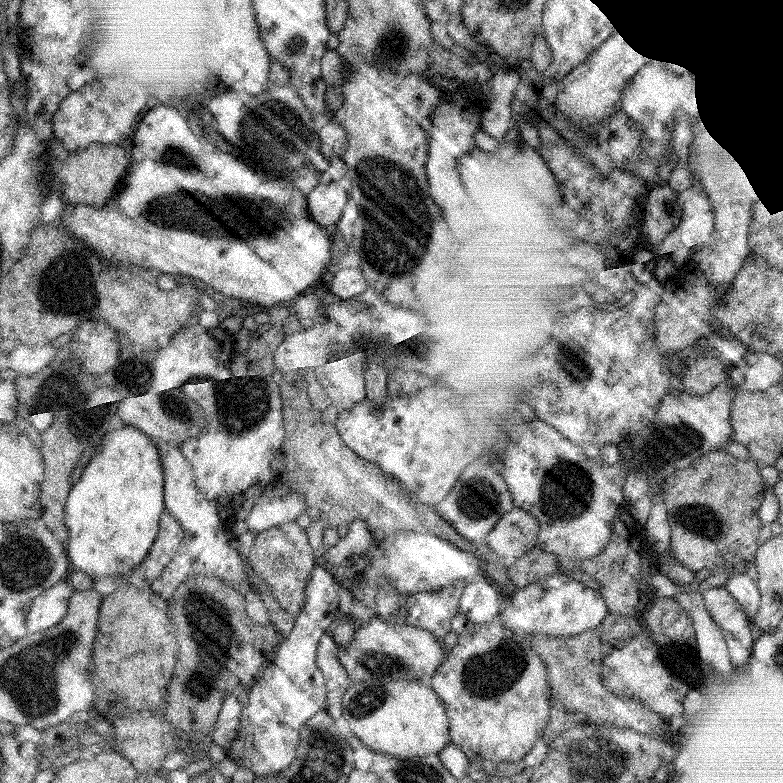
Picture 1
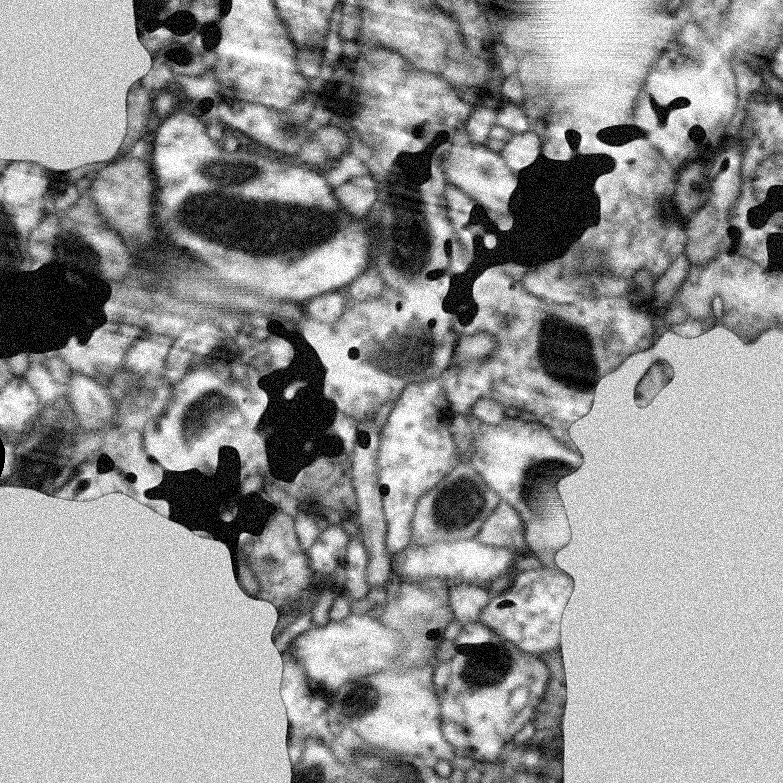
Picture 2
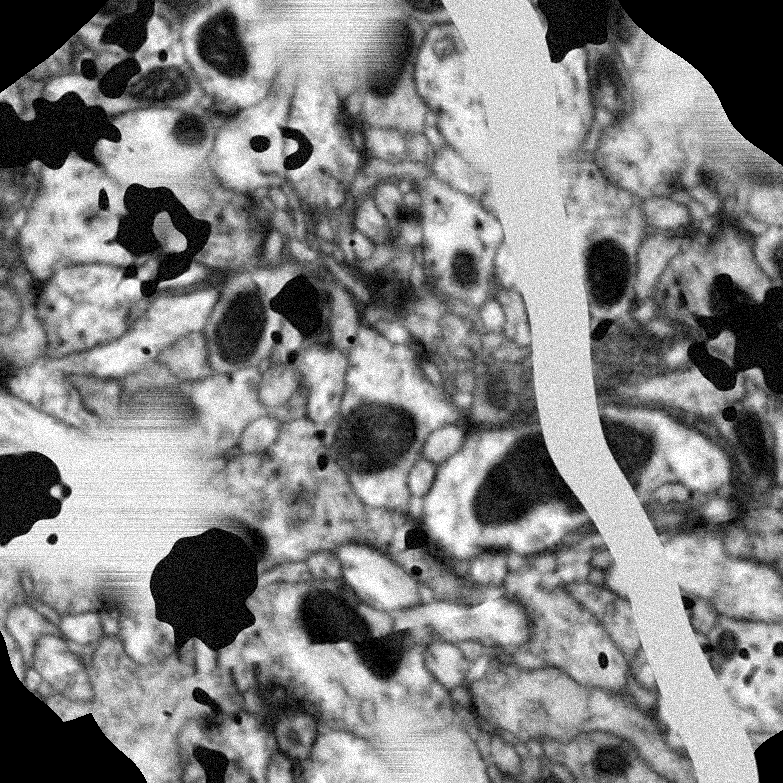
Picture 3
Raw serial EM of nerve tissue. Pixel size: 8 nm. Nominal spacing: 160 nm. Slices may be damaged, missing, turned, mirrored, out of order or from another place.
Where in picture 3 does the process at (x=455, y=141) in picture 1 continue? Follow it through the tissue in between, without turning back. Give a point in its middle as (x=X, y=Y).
(x=377, y=582)

